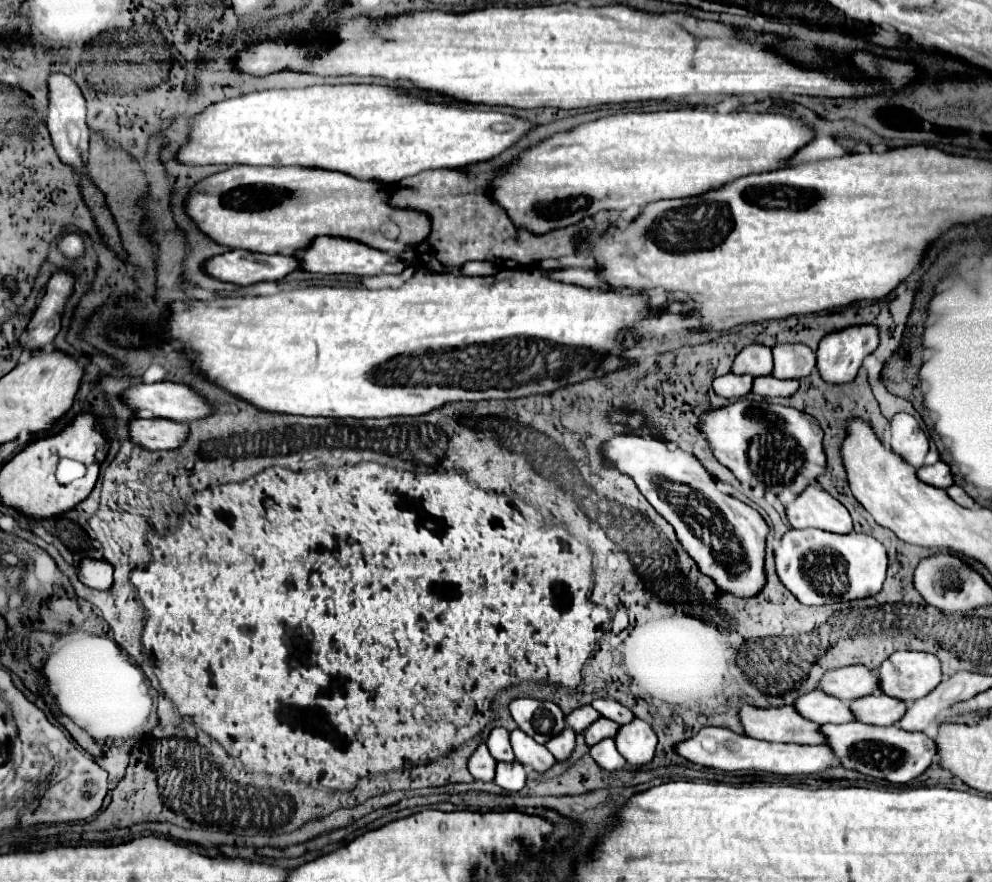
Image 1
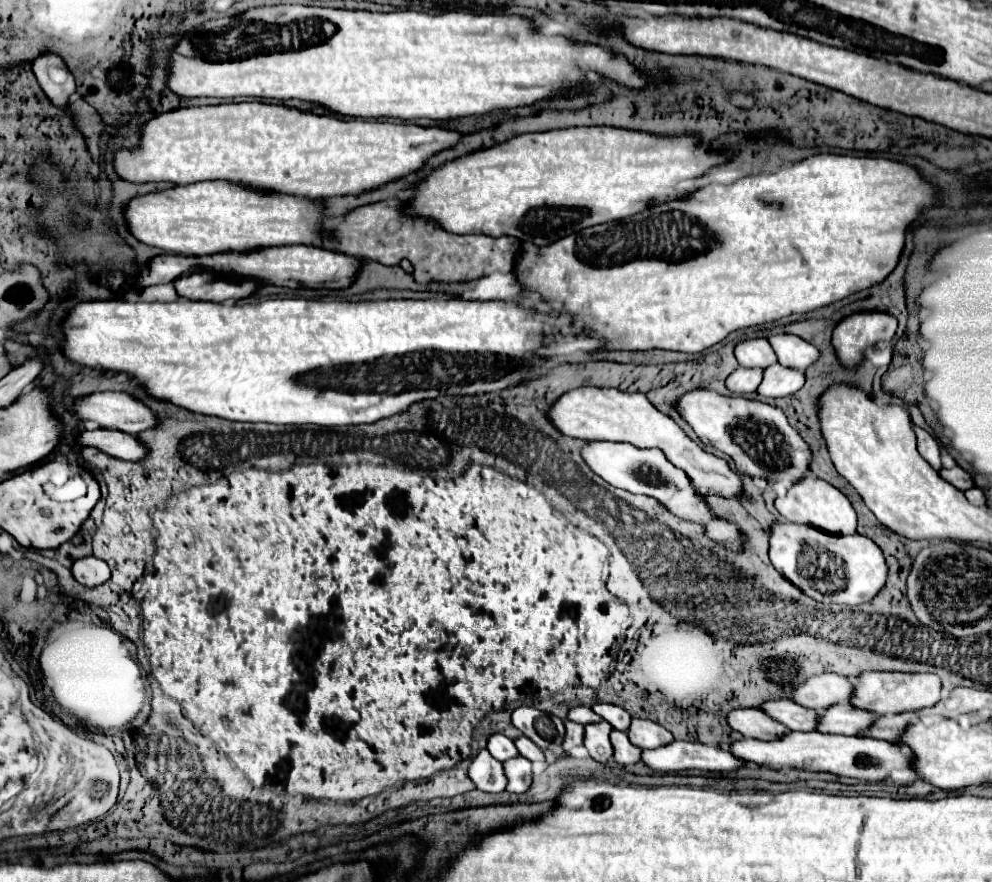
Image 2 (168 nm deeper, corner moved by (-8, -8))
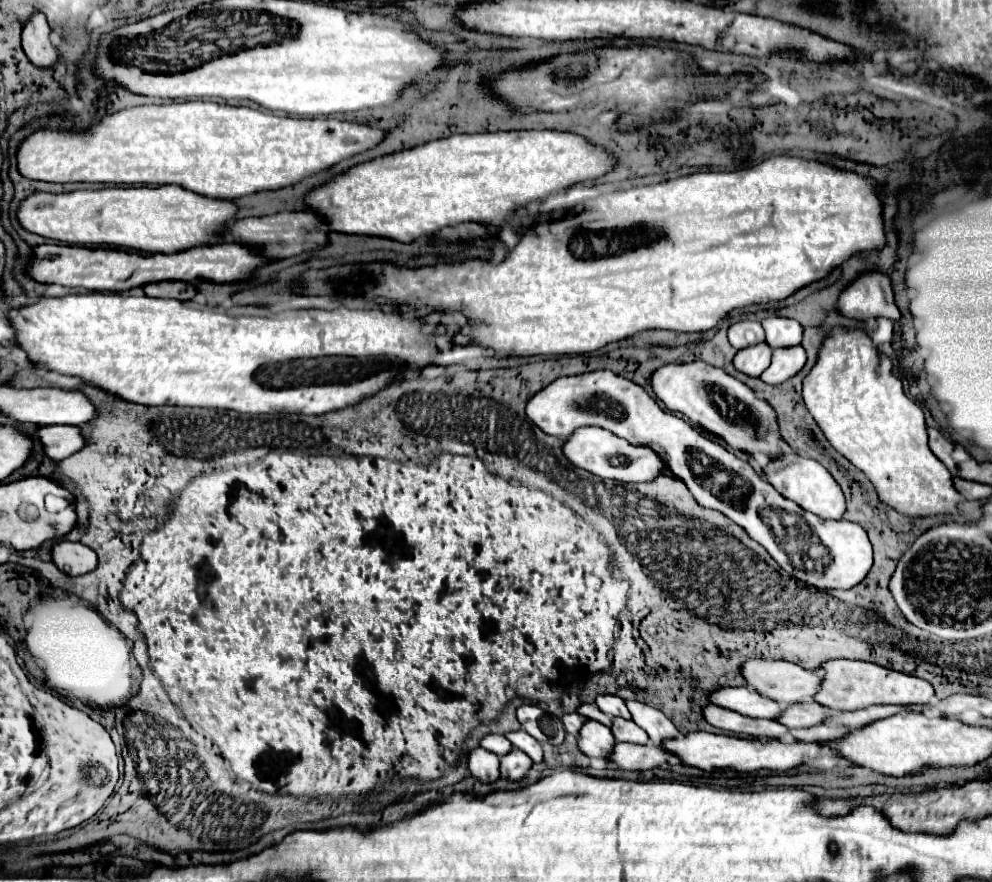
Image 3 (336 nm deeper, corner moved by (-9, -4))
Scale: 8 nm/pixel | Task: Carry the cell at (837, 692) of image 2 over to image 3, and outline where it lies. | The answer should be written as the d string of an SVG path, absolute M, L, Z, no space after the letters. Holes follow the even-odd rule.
M746 659L742 665L742 677L748 687L780 705L812 701L812 693L820 687L820 677L814 671L780 659Z

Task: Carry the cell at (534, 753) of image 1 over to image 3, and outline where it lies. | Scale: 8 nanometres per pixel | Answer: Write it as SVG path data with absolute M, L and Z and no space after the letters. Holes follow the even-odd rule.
M520 729L520 731L514 731L514 733L506 733L506 739L508 739L516 749L524 751L534 763L540 763L540 761L542 761L542 747L540 747L540 743L538 743L534 737L530 737L528 733L524 733L522 729Z

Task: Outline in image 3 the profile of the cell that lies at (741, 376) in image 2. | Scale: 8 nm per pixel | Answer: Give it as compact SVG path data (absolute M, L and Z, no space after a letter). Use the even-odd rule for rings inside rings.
M762 341L758 345L752 345L752 347L736 351L734 367L738 371L750 375L750 377L760 377L762 371L770 365L770 355L772 355L770 345Z

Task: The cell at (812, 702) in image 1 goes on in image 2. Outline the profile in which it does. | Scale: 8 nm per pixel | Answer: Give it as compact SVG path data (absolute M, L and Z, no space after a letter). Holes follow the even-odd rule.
M791 699L767 701L763 703L763 711L769 717L775 717L775 721L789 725L789 729L793 731L815 731L819 725L819 717L821 717L819 711L807 709Z

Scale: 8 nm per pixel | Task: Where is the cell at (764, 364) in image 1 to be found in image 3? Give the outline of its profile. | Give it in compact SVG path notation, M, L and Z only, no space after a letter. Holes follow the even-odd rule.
M740 321L728 327L728 341L734 349L744 349L764 341L764 329L758 321Z

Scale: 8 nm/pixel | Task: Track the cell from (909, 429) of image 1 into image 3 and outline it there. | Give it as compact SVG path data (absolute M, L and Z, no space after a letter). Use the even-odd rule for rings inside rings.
M928 429L928 437L930 437L930 449L932 453L950 469L958 469L958 465L952 459L952 451L954 451L954 443L940 431L940 429Z

